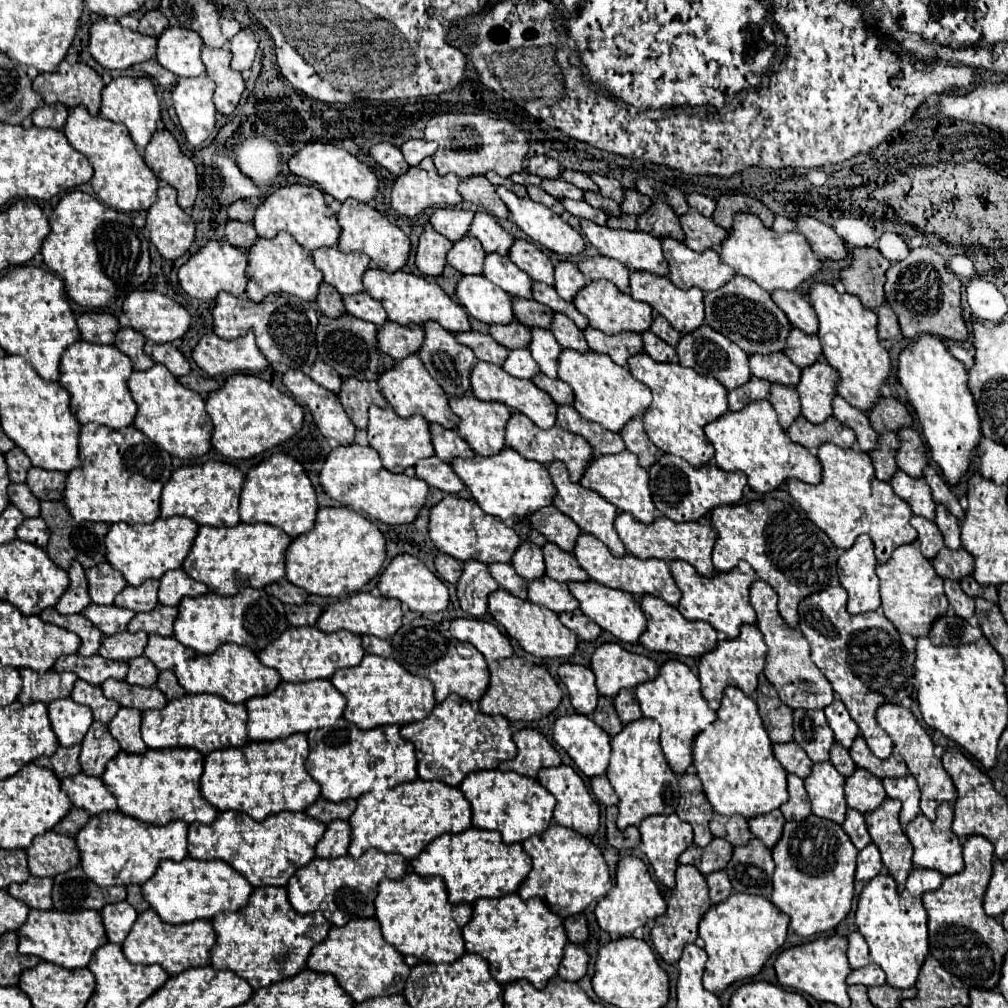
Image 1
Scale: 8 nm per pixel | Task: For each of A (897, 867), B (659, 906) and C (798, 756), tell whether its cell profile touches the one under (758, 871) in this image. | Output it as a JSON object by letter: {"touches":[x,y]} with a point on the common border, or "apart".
{"A":"apart","B":"apart","C":"apart"}

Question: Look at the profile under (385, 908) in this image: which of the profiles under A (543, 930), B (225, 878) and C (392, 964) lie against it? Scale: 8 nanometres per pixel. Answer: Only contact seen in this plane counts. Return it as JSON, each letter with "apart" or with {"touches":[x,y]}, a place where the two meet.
{"A":{"touches":[464,926]},"B":"apart","C":{"touches":[384,938]}}

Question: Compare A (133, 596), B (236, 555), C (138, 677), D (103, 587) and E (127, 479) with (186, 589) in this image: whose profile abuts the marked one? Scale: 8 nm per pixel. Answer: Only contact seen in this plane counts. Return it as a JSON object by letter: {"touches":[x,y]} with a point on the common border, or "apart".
{"A":{"touches":[157,590]},"B":{"touches":[195,579]},"C":"apart","D":"apart","E":"apart"}

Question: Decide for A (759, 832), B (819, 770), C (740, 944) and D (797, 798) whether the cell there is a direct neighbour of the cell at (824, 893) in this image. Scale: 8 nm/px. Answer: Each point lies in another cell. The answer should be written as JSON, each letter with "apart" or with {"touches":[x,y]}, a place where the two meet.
{"A":{"touches":[780,835]},"B":{"touches":[826,818]},"C":{"touches":[783,912]},"D":{"touches":[799,819]}}

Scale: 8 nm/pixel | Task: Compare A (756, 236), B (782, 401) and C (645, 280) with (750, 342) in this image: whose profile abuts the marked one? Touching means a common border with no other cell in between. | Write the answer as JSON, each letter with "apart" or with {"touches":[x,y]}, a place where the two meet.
{"A":{"touches":[753,280]},"B":"apart","C":{"touches":[703,308]}}

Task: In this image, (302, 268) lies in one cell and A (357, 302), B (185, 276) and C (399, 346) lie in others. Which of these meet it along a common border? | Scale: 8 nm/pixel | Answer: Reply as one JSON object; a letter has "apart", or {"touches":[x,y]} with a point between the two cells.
{"A":"apart","B":{"touches":[245,271]},"C":"apart"}

